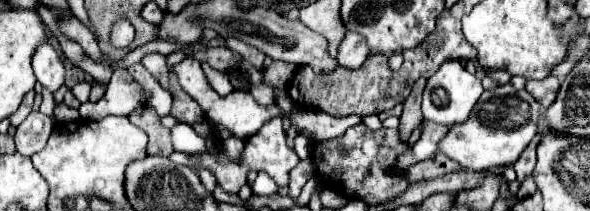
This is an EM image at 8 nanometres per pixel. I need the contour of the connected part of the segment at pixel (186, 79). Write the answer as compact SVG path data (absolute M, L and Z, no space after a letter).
M185 58L183 62L179 62L179 64L175 64L175 66L171 66L171 72L177 76L177 80L179 80L179 84L181 84L181 88L187 92L187 94L191 94L191 98L203 108L203 112L205 112L205 116L215 124L215 126L225 126L227 130L231 130L237 138L249 138L251 134L255 134L267 120L271 120L271 118L275 118L275 116L283 116L283 110L277 106L277 104L273 104L273 106L261 106L261 104L257 104L255 102L255 98L249 94L249 92L243 92L243 90L233 90L229 96L219 96L213 88L211 88L211 84L207 82L207 76L205 76L205 72L203 72L203 68L201 68L201 64L199 64L199 60L195 60L195 58Z

